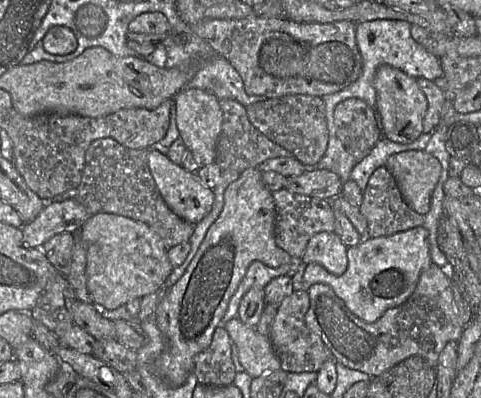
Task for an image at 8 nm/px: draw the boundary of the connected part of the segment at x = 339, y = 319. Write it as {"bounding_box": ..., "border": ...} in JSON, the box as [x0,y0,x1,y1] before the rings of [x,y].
{"bounding_box":[305,263,463,377],"border":[[[432,263],[420,276],[417,286],[410,297],[399,306],[388,309],[376,322],[367,323],[354,315],[333,291],[324,283],[313,284],[307,289],[310,306],[305,315],[307,327],[321,337],[336,362],[348,368],[376,377],[404,359],[419,355],[431,366],[436,367],[440,353],[450,341],[457,342],[463,332],[454,307],[453,292],[449,272]]]}

